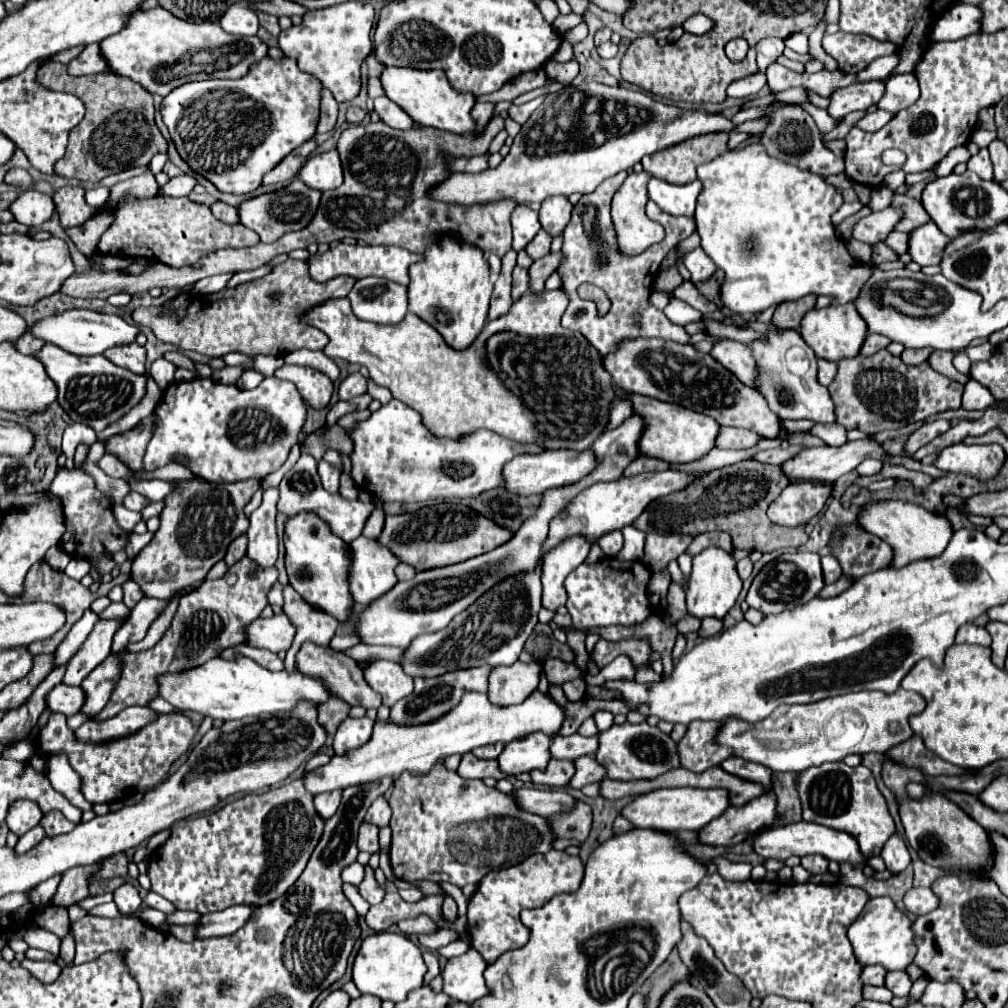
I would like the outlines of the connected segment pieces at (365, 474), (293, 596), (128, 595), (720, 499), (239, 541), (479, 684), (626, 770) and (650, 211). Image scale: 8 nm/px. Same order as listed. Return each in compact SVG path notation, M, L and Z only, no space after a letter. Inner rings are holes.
M390 400L380 410L372 412L368 420L360 420L352 430L346 430L354 442L350 454L350 476L358 488L374 494L384 504L388 502L424 502L424 500L452 500L474 498L502 480L502 466L522 452L542 452L540 446L512 444L490 430L478 430L460 442L432 436L420 420L420 414L400 400Z
M290 584L284 586L284 612L286 612L286 616L290 616L290 620L294 622L294 628L296 628L294 644L286 652L284 670L294 672L296 654L302 648L302 644L314 642L318 646L330 646L330 640L338 628L338 622L330 614L320 612L318 608L306 604Z
M132 578L126 580L126 582L122 584L122 588L124 588L124 598L122 598L122 602L126 604L128 610L132 610L134 604L138 604L138 602L144 598L144 594L142 594L142 590L138 588L138 584L134 584Z
M736 462L732 466L724 466L718 472L710 472L708 476L696 480L694 484L690 484L686 490L672 494L672 496L664 496L654 500L652 504L648 504L648 508L638 516L638 520L632 524L634 528L642 530L642 532L658 532L658 534L688 534L688 536L696 536L702 532L710 532L710 530L722 530L728 532L732 536L732 548L738 550L760 550L760 552L772 552L776 548L788 546L792 540L792 546L802 546L808 542L808 536L804 532L806 524L798 524L798 528L786 528L786 526L778 526L774 522L770 522L770 518L766 516L768 506L774 502L774 498L780 496L780 492L788 486L788 480L782 476L778 466L768 466L768 464L758 464L758 462Z
M244 534L238 536L238 538L228 546L228 552L226 552L224 562L226 562L228 566L232 566L234 562L238 562L238 560L246 554L246 546L248 546L248 538L246 538Z
M482 666L482 668L446 672L446 676L436 676L436 678L414 678L414 692L392 706L390 720L396 724L424 724L424 722L436 720L438 716L442 716L450 708L454 708L460 702L464 692L468 692L468 690L486 692L490 672L492 672L492 666Z
M612 724L608 730L598 732L598 750L594 758L598 764L606 768L606 778L610 780L640 780L640 778L656 778L672 768L678 768L678 754L676 744L670 740L668 734L660 732L654 726L644 724Z
M618 172L616 176L604 180L594 192L584 194L580 198L580 202L574 206L572 220L570 220L570 224L566 226L566 230L563 232L560 270L556 270L560 274L560 278L562 278L562 290L570 296L570 304L568 304L564 316L562 316L562 326L568 328L568 330L576 330L576 332L584 334L590 340L590 344L594 344L598 348L598 352L604 354L604 356L614 352L614 348L618 348L620 340L662 338L662 340L674 340L674 342L680 342L680 344L688 344L690 342L690 336L684 330L684 326L670 322L664 312L658 312L652 306L648 306L648 296L650 296L652 282L654 282L654 278L658 274L660 262L664 260L668 250L696 230L694 218L670 216L670 214L662 212L650 200L648 208L646 208L646 216L650 220L654 220L654 222L664 226L664 230L666 230L664 240L658 242L658 244L652 244L650 248L646 248L646 252L640 252L638 256L622 256L622 252L618 252L618 242L616 242L616 236L614 236L614 224L612 224L612 218L610 218L610 200L612 200L614 192L618 190L622 178L624 178L624 172ZM588 206L596 208L596 232L598 232L600 240L592 240L588 236L588 232L584 230L582 212ZM582 282L590 282L590 284L602 288L606 292L606 296L610 298L612 308L610 308L610 312L604 318L596 316L596 304L594 302L578 298L578 286ZM578 308L586 308L586 314L582 318L578 318L578 320L572 320L572 312L578 310ZM636 308L642 308L642 324L640 324L640 328L630 328L630 320L628 318L630 318L630 314Z

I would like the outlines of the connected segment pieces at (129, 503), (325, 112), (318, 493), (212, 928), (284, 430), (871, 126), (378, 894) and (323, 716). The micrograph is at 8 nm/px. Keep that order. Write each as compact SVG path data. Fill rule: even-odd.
M128 492L126 496L124 496L124 506L128 508L128 510L142 510L144 506L148 506L148 500L144 498L144 496L140 496L138 492Z
M322 88L322 100L320 100L320 120L318 120L318 134L330 132L336 124L336 116L338 116L338 102L334 100L334 96L330 96L330 92L326 92L326 88Z
M302 454L300 460L296 462L296 466L282 478L280 486L280 498L278 498L278 512L284 512L286 516L294 516L298 512L314 512L316 516L320 516L320 520L324 520L330 530L342 538L346 544L350 544L350 540L356 540L364 528L364 522L366 518L370 516L370 512L374 510L374 504L368 502L358 502L358 500L344 500L340 494L330 494L322 488L320 484L320 478L316 474L316 462L312 456L308 454Z
M236 904L234 908L226 908L222 912L206 914L198 920L198 924L200 924L198 938L232 934L232 932L240 930L246 924L246 920L252 916L254 910L256 908L252 904Z
M274 376L264 378L254 390L240 390L236 386L218 384L210 378L194 378L190 382L170 384L156 416L160 418L160 424L148 444L144 470L166 466L174 456L178 456L178 462L186 464L192 474L210 482L236 482L244 478L262 480L270 472L276 472L286 462L292 446L300 442L300 432L306 422L306 404L294 384Z
M872 110L868 112L862 120L856 122L856 126L860 130L866 130L866 132L876 132L878 128L882 128L894 114L888 114L888 112L882 112L882 110Z
M368 864L364 866L364 880L362 880L362 884L358 886L358 890L360 890L362 898L368 900L370 904L380 904L382 898L384 898L384 890L382 890L382 886L376 882L374 870L372 870Z
M330 698L326 704L322 704L318 708L318 722L330 732L334 734L336 728L340 726L340 722L344 718L348 718L348 712L350 712L350 704L342 702L340 698Z

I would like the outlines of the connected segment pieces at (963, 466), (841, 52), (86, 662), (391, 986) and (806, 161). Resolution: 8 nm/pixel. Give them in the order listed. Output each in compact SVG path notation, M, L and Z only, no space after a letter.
M952 444L938 452L932 466L988 482L998 476L1004 462L1006 450L1000 444Z
M824 34L822 46L832 58L836 58L840 70L850 74L866 68L878 56L894 54L894 44L876 42L876 38L866 34Z
M100 620L84 646L70 658L64 684L80 686L84 676L88 676L108 654L112 646L114 632L124 624L124 620Z
M376 932L362 940L362 946L354 958L352 982L362 994L374 994L380 1000L402 1002L406 994L414 988L422 986L422 978L426 974L426 964L422 960L420 948L400 932Z
M782 104L780 108L766 112L762 118L766 118L768 124L764 132L760 132L758 142L766 148L766 152L770 152L770 156L786 160L786 164L794 164L818 176L830 176L830 174L844 172L844 158L838 158L832 150L824 146L822 134L816 128L816 122L800 104Z

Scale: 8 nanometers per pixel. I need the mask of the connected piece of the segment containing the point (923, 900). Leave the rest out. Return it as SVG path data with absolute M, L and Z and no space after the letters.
M910 888L904 894L904 906L914 916L920 916L932 912L938 906L938 898L930 888Z

